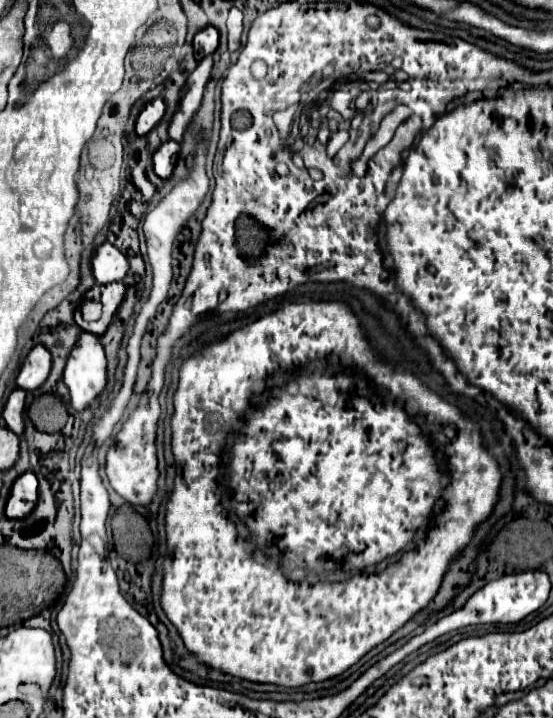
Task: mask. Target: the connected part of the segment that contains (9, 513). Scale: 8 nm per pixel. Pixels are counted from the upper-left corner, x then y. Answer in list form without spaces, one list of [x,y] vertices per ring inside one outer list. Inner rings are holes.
[[[24,473],[12,485],[6,503],[6,517],[24,519],[36,509],[36,505],[38,505],[38,479],[34,473]]]

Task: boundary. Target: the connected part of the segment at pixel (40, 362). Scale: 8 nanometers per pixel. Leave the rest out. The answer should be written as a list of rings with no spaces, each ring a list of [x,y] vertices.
[[[36,345],[28,353],[28,357],[26,357],[26,361],[24,361],[24,365],[22,365],[22,369],[20,369],[18,377],[16,377],[16,383],[24,391],[36,391],[48,379],[50,369],[52,369],[50,351],[44,345]]]

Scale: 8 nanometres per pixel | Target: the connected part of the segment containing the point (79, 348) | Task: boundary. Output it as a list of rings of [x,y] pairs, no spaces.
[[[82,333],[68,357],[64,383],[70,389],[72,407],[82,413],[98,399],[108,383],[108,361],[100,339],[92,333]]]

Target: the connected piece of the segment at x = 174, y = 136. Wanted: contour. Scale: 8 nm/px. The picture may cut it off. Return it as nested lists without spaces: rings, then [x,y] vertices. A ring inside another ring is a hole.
[[[210,55],[204,57],[204,61],[198,63],[196,71],[188,77],[188,81],[184,85],[178,111],[170,123],[170,129],[168,129],[170,139],[176,143],[182,143],[188,125],[192,123],[192,119],[196,117],[196,113],[202,105],[202,97],[204,97],[204,89],[206,89],[206,83],[210,79],[210,73],[212,73],[212,65],[214,65],[212,57]]]

